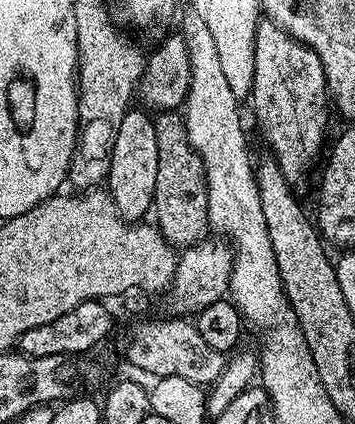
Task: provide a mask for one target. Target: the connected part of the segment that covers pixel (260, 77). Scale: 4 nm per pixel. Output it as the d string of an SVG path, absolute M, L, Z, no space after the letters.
M267 18L261 19L254 38L254 86L250 103L252 112L256 115L256 124L260 127L260 136L273 152L269 153L274 157L288 183L299 186L311 174L320 151L322 156L326 148L324 135L328 132L328 108L330 112L328 83L318 54L314 54L314 50L295 40L286 30L282 30L282 26Z

